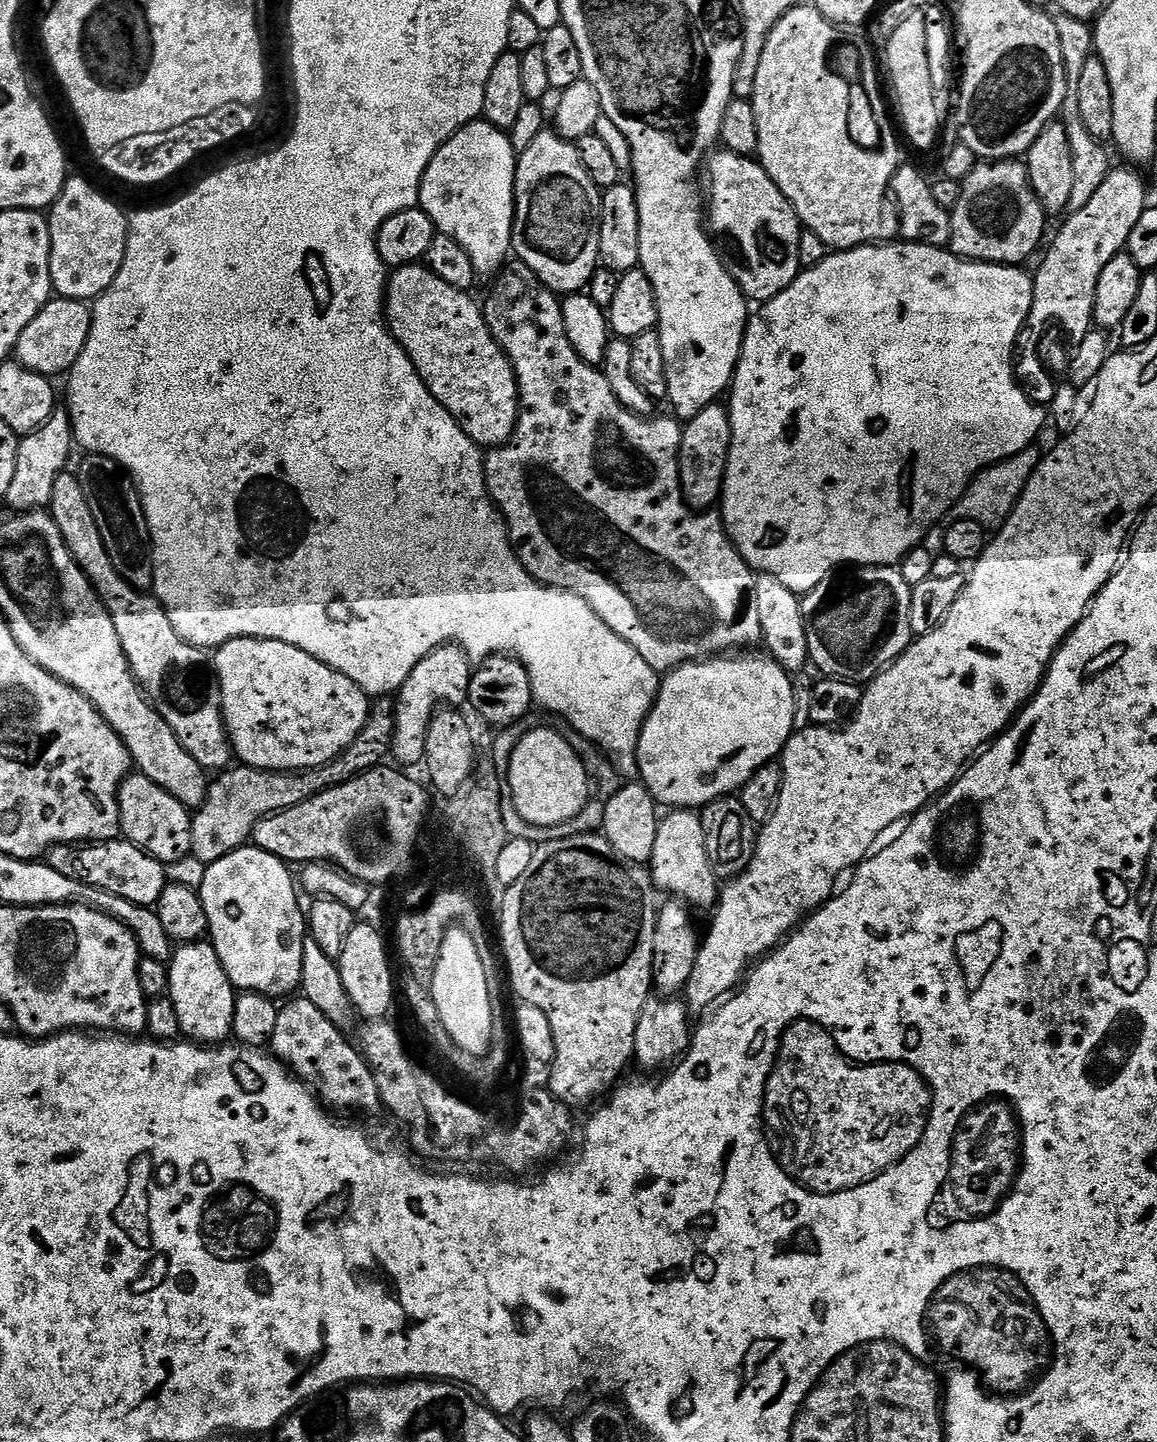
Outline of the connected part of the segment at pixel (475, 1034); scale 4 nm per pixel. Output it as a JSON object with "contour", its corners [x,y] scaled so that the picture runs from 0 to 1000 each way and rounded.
{"contour":[[[391,642],[385,648],[379,662],[377,672],[372,683],[373,692],[378,696],[381,709],[392,721],[407,732],[417,732],[424,725],[425,684],[417,671],[407,646]]]}

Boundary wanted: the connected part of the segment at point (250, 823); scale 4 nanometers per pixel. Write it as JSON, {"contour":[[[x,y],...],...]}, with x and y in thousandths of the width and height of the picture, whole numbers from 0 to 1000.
{"contour":[[[328,487],[318,494],[318,502],[311,507],[309,512],[296,524],[274,533],[264,533],[262,535],[231,535],[226,533],[201,531],[191,535],[190,538],[182,542],[180,550],[173,560],[165,564],[166,589],[164,593],[173,596],[177,600],[184,599],[195,592],[212,587],[217,583],[218,576],[225,569],[239,563],[246,563],[283,546],[288,546],[304,541],[329,529],[331,524],[336,524],[339,510],[342,503],[341,491],[338,488]]]}

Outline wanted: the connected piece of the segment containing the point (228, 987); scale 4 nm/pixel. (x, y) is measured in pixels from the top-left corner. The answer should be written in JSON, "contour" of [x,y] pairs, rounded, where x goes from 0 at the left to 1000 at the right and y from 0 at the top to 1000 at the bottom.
{"contour":[[[183,654],[157,655],[150,660],[149,667],[145,669],[143,690],[150,695],[156,716],[163,722],[187,725],[201,718],[202,695],[206,688],[201,685],[195,673],[192,673],[192,667]]]}

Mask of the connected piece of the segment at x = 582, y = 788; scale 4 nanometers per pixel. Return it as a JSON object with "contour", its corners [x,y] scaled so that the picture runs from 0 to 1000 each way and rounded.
{"contour":[[[467,505],[455,509],[443,522],[437,542],[443,551],[444,559],[455,571],[463,574],[479,574],[484,571],[493,570],[510,555],[510,540],[500,523],[486,509],[479,505]]]}

